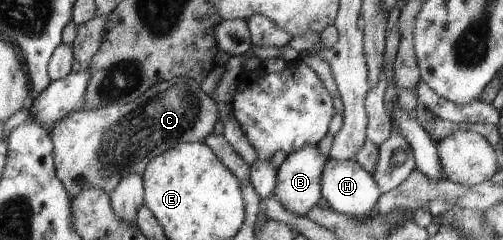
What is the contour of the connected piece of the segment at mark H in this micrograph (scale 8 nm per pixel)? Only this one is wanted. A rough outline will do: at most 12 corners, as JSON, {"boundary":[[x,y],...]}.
{"boundary":[[328,158],[321,181],[328,208],[360,218],[383,193],[359,162]]}

